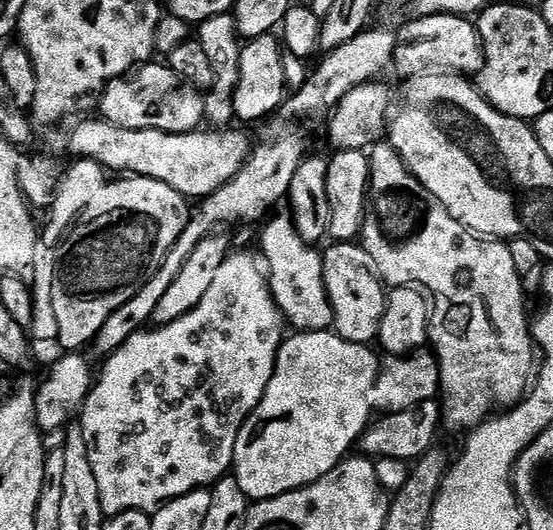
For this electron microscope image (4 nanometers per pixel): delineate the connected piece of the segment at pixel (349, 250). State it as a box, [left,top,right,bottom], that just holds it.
[322,241,387,344]

